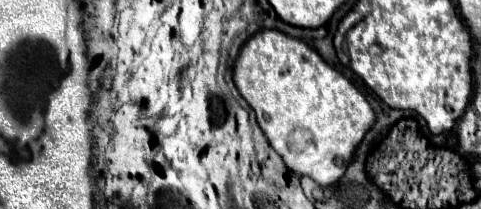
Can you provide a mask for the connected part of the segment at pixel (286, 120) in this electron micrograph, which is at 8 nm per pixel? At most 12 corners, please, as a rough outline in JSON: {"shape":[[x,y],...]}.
{"shape":[[246,41],[234,85],[284,165],[344,175],[372,107],[312,47]]}

